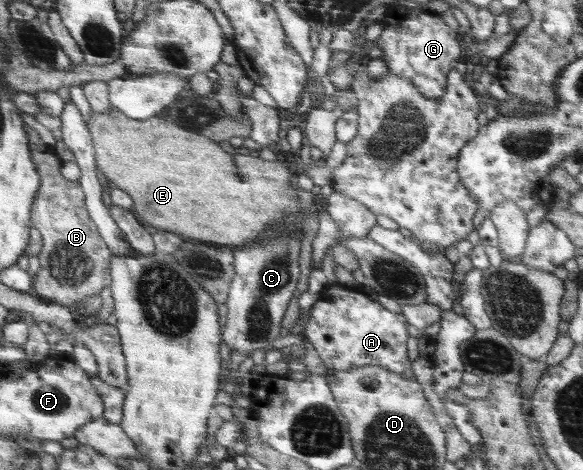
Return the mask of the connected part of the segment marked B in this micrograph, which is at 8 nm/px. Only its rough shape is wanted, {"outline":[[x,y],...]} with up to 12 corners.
{"outline":[[28,124],[43,182],[34,293],[70,307],[113,284],[82,182]]}

